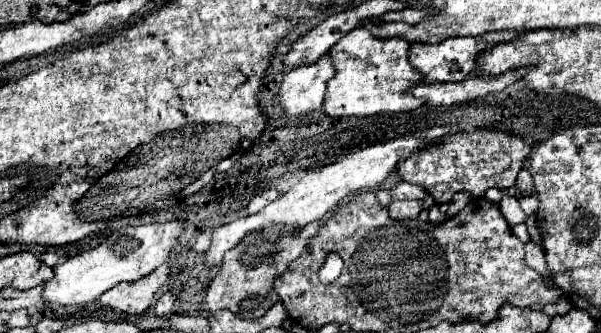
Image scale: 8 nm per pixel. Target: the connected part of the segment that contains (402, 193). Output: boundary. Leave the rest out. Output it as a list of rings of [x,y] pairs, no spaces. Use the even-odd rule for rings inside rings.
[[[400,181],[400,183],[390,187],[392,201],[398,201],[398,199],[424,199],[428,193],[422,191],[422,189],[424,187],[420,187],[420,185],[410,185],[410,183]]]

